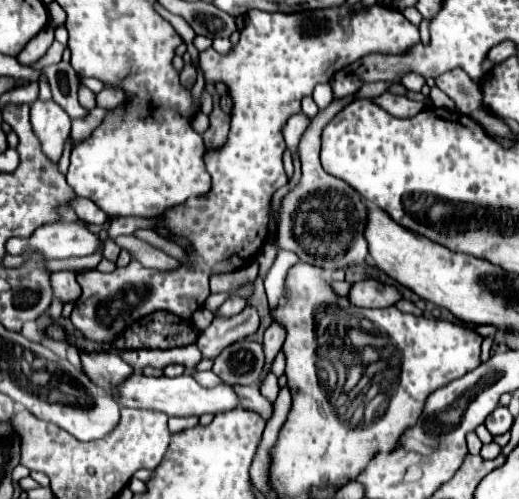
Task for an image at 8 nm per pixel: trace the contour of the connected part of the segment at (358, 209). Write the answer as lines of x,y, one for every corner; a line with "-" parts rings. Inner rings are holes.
355,97
335,99
327,109
319,111
299,141
299,155
303,163
303,177
299,185
285,195
281,207
281,219
277,229
277,247
293,251
301,261
323,267
327,271
345,269
349,265
361,265
367,259
367,241
363,229
367,223
367,207
359,193
345,181
329,175
319,161
321,131
327,121
347,107

